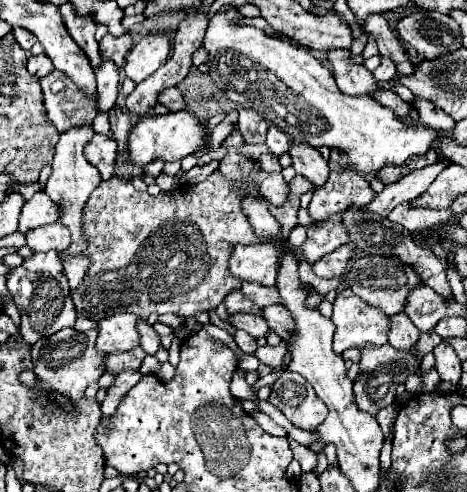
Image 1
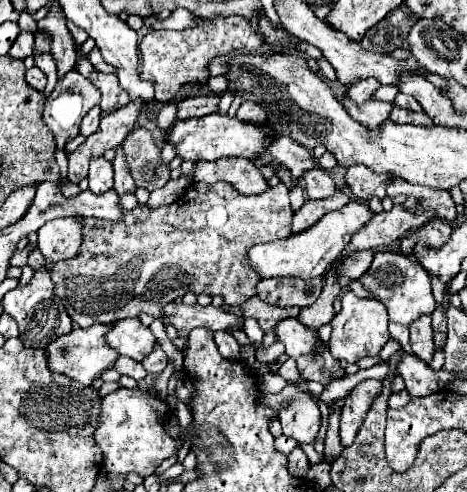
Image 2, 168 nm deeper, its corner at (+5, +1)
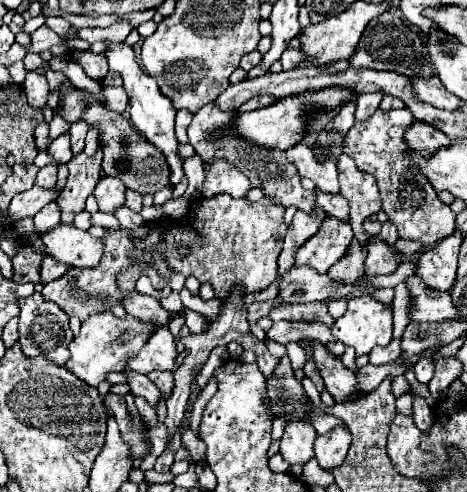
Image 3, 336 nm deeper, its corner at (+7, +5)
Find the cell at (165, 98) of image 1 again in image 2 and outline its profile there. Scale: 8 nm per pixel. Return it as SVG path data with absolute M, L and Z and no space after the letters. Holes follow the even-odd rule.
M200 95L200 97L188 97L178 103L178 119L192 119L192 117L204 117L218 113L218 95Z

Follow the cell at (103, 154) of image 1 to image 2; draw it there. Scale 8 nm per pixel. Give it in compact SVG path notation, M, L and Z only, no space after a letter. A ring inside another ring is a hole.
M94 159L90 163L90 173L88 173L88 183L90 183L90 191L100 195L106 193L114 187L114 169L112 163L102 159Z

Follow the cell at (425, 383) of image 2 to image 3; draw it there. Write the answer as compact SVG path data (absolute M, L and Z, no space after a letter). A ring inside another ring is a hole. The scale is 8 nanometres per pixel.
M410 391L412 395L412 417L414 417L414 423L420 431L428 431L430 425L432 425L432 409L428 405L428 401L420 395L416 395L414 391Z

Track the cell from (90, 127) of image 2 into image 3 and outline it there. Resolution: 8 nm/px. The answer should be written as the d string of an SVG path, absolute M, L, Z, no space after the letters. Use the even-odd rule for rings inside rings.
M80 119L78 123L72 123L68 133L70 133L70 139L72 139L72 151L80 153L84 149L84 137L88 133L88 123L84 123L84 119Z

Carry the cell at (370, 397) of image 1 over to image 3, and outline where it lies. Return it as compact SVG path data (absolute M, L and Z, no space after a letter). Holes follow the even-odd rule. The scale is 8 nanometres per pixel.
M344 423L336 425L332 431L320 435L314 443L314 453L316 453L318 463L324 469L334 469L334 467L342 465L342 461L348 453L348 447L350 447L350 439L352 439L352 433L348 431L348 427Z

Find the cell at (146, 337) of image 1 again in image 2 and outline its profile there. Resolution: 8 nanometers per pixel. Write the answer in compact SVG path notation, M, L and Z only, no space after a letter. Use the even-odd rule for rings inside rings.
M160 345L142 361L144 369L146 369L148 373L154 373L154 375L160 375L160 373L164 371L166 363L168 363L168 357L166 357L166 353L160 349Z

